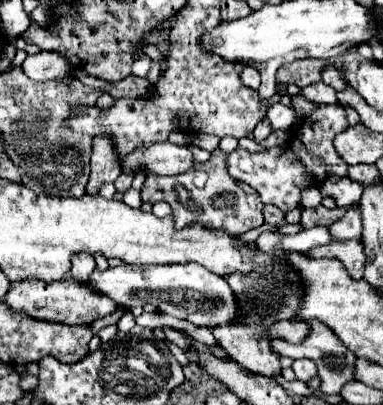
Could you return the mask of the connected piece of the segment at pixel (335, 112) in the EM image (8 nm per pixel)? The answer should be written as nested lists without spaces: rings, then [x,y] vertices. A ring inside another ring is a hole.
[[[320,104],[320,108],[304,118],[298,126],[298,132],[294,132],[284,146],[268,148],[264,152],[248,152],[244,148],[236,148],[226,156],[226,168],[232,178],[250,184],[262,198],[264,204],[274,204],[280,210],[288,212],[292,208],[300,206],[300,190],[306,186],[302,182],[304,170],[314,174],[318,180],[326,180],[328,176],[346,176],[348,164],[338,156],[338,152],[332,146],[332,140],[338,132],[342,132],[348,126],[346,112],[338,104]]]

